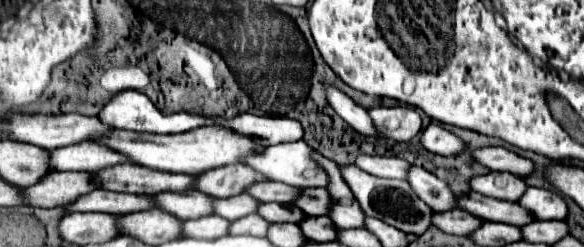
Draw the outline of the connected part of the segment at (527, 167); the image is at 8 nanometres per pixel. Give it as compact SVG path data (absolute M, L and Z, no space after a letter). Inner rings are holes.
M480 148L480 150L474 150L472 156L488 166L490 170L504 170L504 172L510 172L510 174L518 174L520 178L526 178L534 172L534 162L528 160L528 158L522 158L506 148Z

